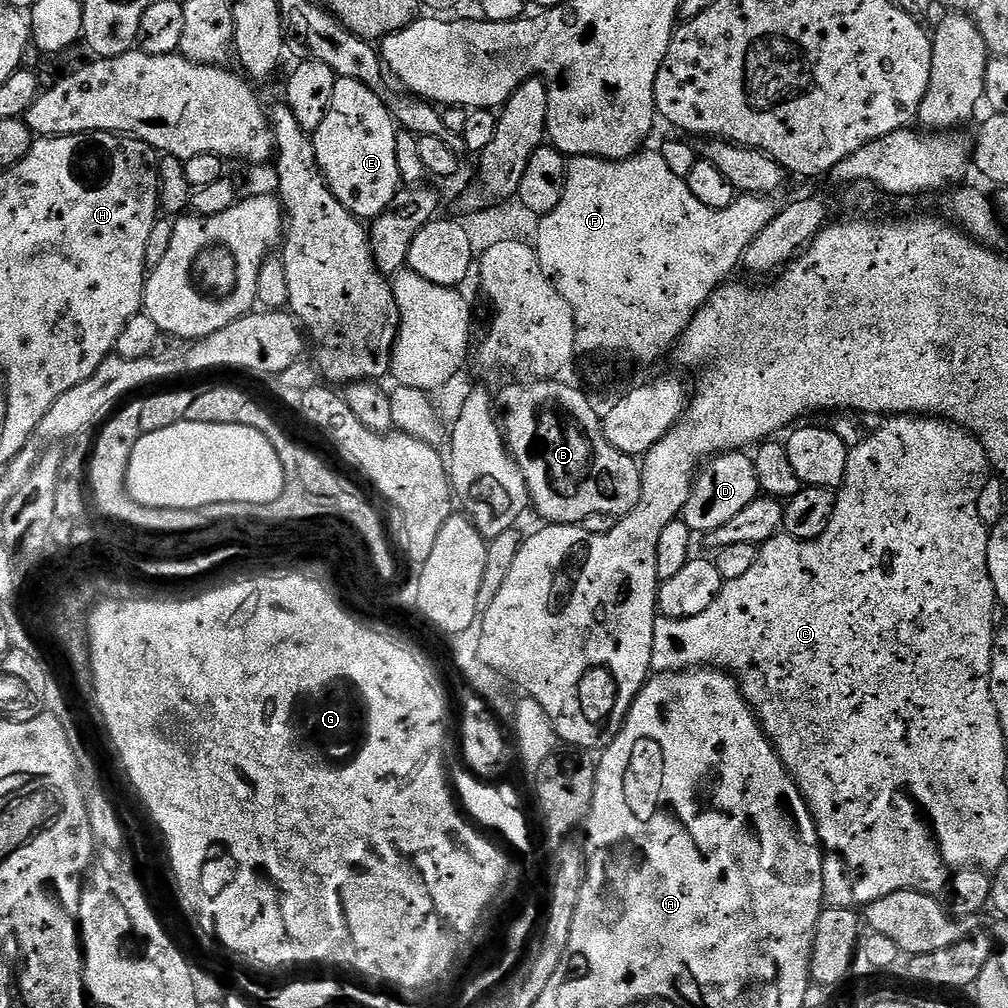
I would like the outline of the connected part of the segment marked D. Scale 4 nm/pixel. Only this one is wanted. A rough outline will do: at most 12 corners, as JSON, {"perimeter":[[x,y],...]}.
{"perimeter":[[751,455],[701,467],[682,518],[694,534],[726,526],[761,495]]}

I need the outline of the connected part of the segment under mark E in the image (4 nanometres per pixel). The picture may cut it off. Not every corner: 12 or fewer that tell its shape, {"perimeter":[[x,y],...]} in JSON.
{"perimeter":[[339,78],[311,133],[329,190],[362,222],[402,187],[396,121]]}

